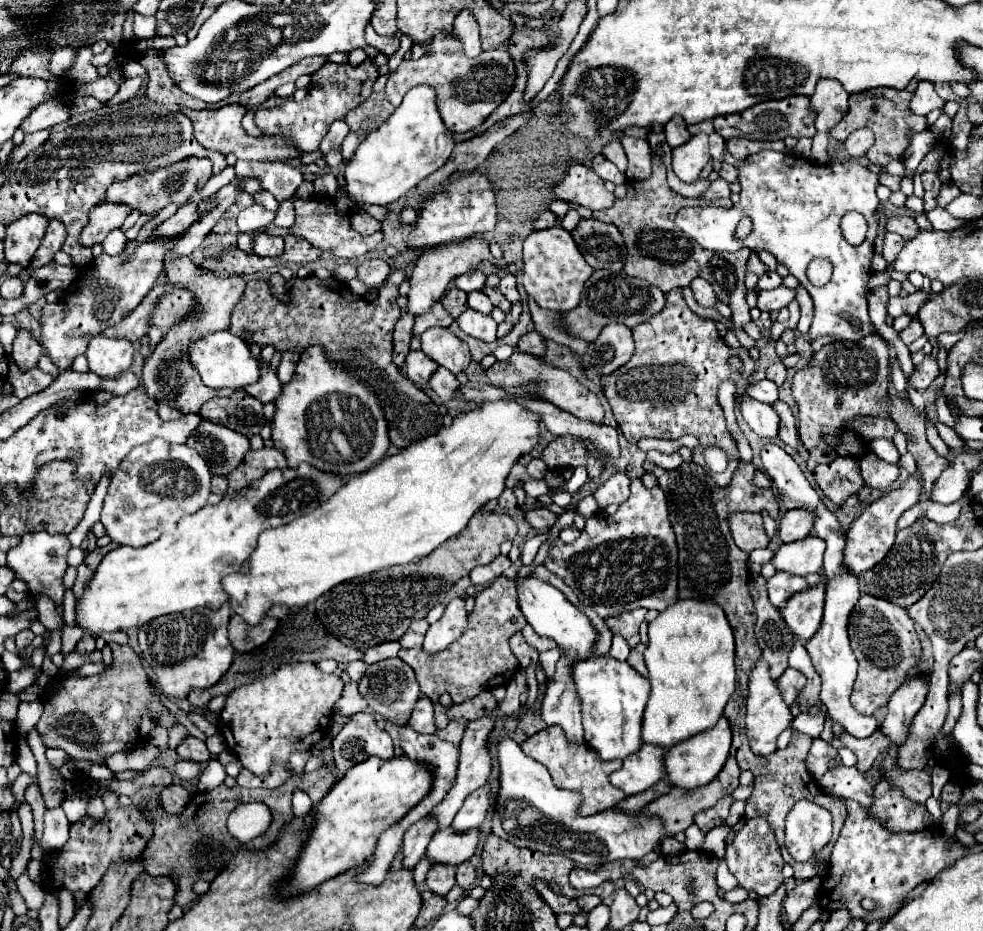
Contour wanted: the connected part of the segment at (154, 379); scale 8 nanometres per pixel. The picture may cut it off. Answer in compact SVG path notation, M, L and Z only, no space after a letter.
M166 250L164 256L164 270L168 274L168 280L172 284L180 284L182 288L190 290L196 294L196 302L198 302L198 312L194 316L188 316L188 320L180 322L178 326L170 328L168 334L162 338L162 342L154 348L154 352L146 358L144 364L144 374L142 374L142 384L146 388L146 392L154 398L154 400L166 400L170 402L174 408L178 408L182 414L188 412L198 412L200 406L210 400L212 396L230 396L232 390L224 388L224 390L214 390L208 388L198 372L192 368L192 364L188 362L188 344L194 340L204 338L208 332L218 332L218 330L226 330L230 324L230 314L232 308L238 304L246 282L240 276L232 276L232 278L218 278L212 272L202 272L198 266L192 264L192 260L188 256L178 256L174 254L174 250Z

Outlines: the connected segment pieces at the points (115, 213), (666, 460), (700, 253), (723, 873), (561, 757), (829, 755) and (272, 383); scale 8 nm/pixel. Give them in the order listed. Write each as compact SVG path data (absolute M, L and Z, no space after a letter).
M100 204L90 212L90 222L80 234L82 246L94 246L106 238L114 228L120 228L126 216L132 212L128 204Z
M652 450L652 452L648 452L646 456L648 456L648 460L656 462L656 464L662 466L664 470L674 470L674 468L678 468L678 466L684 462L682 456L678 454L678 450L672 452L672 454L662 454L662 452L658 452L658 450Z
M652 154L652 176L640 182L626 182L626 186L628 186L626 198L616 200L616 204L612 204L612 208L606 208L604 212L592 214L592 218L596 220L612 222L618 226L624 238L624 244L628 248L628 260L624 264L624 272L628 276L648 280L662 292L690 286L690 282L696 276L702 276L714 286L714 292L718 298L728 298L728 306L732 310L732 322L736 326L742 328L746 322L750 322L750 308L746 304L746 286L744 286L746 260L750 256L750 250L744 248L734 254L708 252L702 246L698 246L694 240L682 236L680 228L674 224L676 212L680 208L708 206L710 202L674 194L666 182L664 162L656 154Z
M720 860L718 874L716 874L716 882L718 882L720 890L724 890L724 892L728 892L728 890L734 890L734 888L738 888L738 886L740 886L740 884L738 884L738 880L734 878L734 874L728 870L728 866L726 866L726 860Z
M548 726L546 730L534 734L530 740L526 740L522 744L522 752L526 756L538 760L540 764L544 764L558 788L576 790L584 796L584 804L580 806L582 816L590 816L590 814L614 808L614 804L618 804L620 800L626 798L626 794L620 792L618 788L614 788L608 780L608 776L620 768L622 760L608 760L608 762L600 760L600 756L596 756L596 752L592 752L592 748L588 748L586 742L580 744L580 748L572 748L572 744L568 744L568 740L564 740L562 728Z
M814 738L808 758L806 758L806 768L808 768L808 772L812 772L812 776L816 780L820 780L828 772L828 762L834 760L836 756L838 756L836 748L832 748L822 738Z
M260 362L260 380L248 388L244 388L250 396L258 398L260 402L274 402L278 396L280 396L280 390L282 390L282 384L276 376L276 370L270 368L270 364L264 364Z

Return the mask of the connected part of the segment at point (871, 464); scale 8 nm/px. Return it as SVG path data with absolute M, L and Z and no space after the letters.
M868 452L860 462L860 476L862 480L870 486L870 488L888 488L900 474L896 464L884 462L882 458L878 458L874 452Z

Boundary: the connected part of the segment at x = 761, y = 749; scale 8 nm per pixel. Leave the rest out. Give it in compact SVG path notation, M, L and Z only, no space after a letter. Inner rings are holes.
M758 660L756 666L752 668L750 676L748 676L748 700L746 700L746 734L748 734L748 742L752 752L758 756L768 756L776 750L776 740L778 736L792 726L794 716L790 712L790 708L784 704L780 690L776 686L776 680L770 678L768 672L768 662L766 660Z

